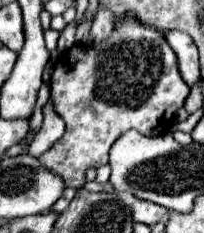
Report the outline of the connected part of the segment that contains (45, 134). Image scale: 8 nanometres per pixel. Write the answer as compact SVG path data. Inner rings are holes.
M48 99L48 103L42 107L42 113L44 113L44 125L42 125L40 133L34 137L32 145L28 147L28 151L34 157L38 157L46 149L50 149L62 137L62 119L56 115L52 99Z

